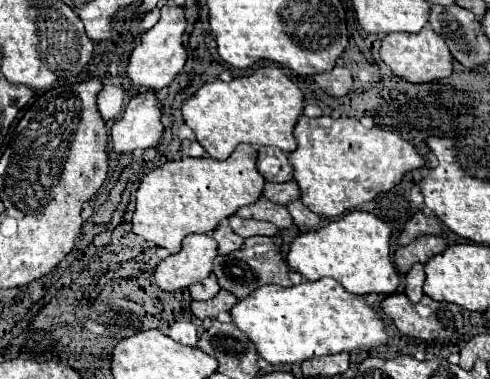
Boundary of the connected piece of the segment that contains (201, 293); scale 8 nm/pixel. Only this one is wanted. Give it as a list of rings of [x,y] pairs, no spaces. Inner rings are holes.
[[[209,274],[203,282],[193,284],[193,286],[189,288],[189,292],[191,292],[191,298],[193,298],[193,300],[211,300],[213,296],[217,296],[217,292],[219,292],[219,290],[221,290],[221,288],[219,288],[217,278],[215,278],[213,274]]]

